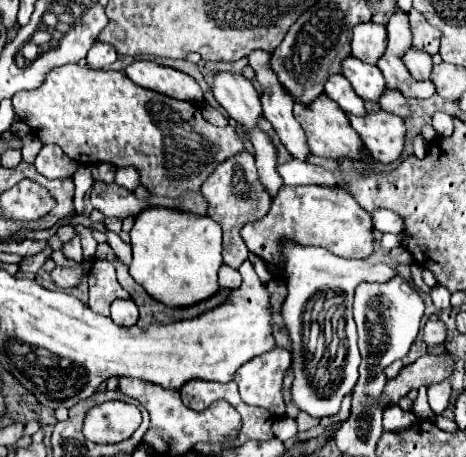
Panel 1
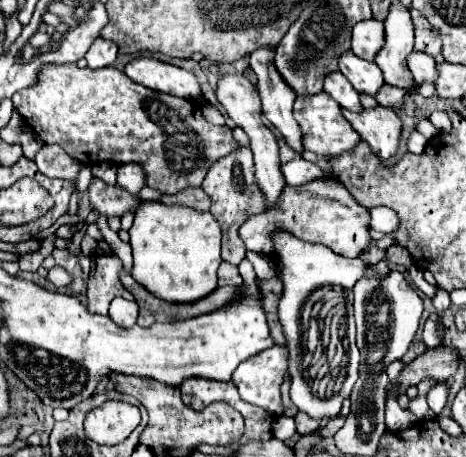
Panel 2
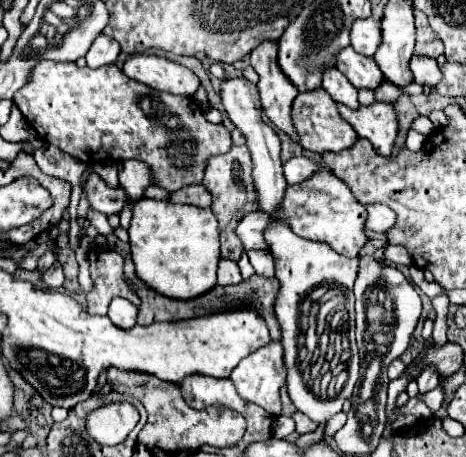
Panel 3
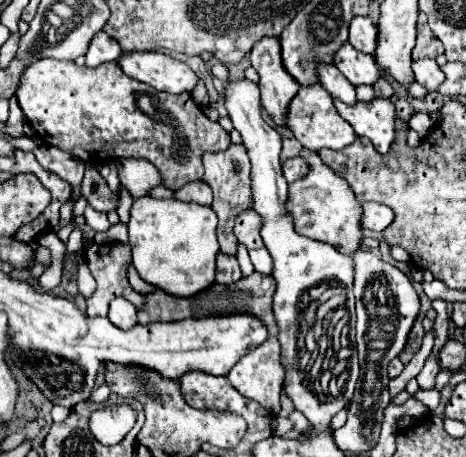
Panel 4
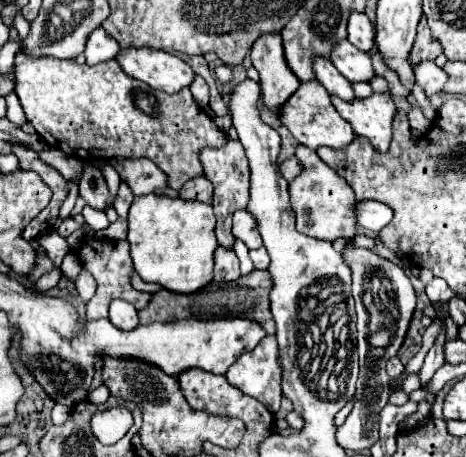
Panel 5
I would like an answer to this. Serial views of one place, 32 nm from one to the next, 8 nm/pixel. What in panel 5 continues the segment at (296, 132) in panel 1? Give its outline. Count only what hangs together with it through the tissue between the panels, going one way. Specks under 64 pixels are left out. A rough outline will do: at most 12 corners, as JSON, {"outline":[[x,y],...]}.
{"outline":[[274,32],[252,44],[266,106],[278,108],[300,80],[284,60],[282,36]]}

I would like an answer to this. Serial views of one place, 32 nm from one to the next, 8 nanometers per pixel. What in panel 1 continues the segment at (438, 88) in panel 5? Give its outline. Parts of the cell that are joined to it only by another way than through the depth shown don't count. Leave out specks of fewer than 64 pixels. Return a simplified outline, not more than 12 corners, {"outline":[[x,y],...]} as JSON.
{"outline":[[408,50],[404,64],[416,80],[430,80],[432,56]]}

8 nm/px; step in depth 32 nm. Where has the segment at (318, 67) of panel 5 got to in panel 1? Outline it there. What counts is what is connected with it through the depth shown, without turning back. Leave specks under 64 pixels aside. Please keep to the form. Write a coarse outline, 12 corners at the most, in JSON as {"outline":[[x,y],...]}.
{"outline":[[334,74],[324,92],[348,112],[362,116],[364,102],[352,84]]}

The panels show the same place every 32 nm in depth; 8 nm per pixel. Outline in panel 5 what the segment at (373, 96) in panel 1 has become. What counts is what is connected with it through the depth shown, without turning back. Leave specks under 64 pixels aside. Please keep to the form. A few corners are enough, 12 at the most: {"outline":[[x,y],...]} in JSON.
{"outline":[[348,40],[334,44],[330,60],[350,82],[370,82],[370,56]]}

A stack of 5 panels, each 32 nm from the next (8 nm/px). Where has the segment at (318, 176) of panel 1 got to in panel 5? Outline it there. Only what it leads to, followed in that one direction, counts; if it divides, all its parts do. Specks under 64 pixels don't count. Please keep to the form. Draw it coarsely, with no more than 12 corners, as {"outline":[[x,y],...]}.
{"outline":[[296,158],[282,162],[280,172],[290,182],[300,172]]}

